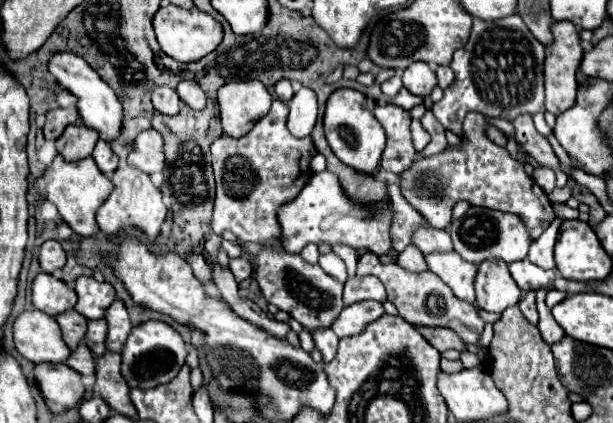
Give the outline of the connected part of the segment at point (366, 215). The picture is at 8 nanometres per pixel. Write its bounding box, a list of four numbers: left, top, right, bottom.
[278,171,392,255]

